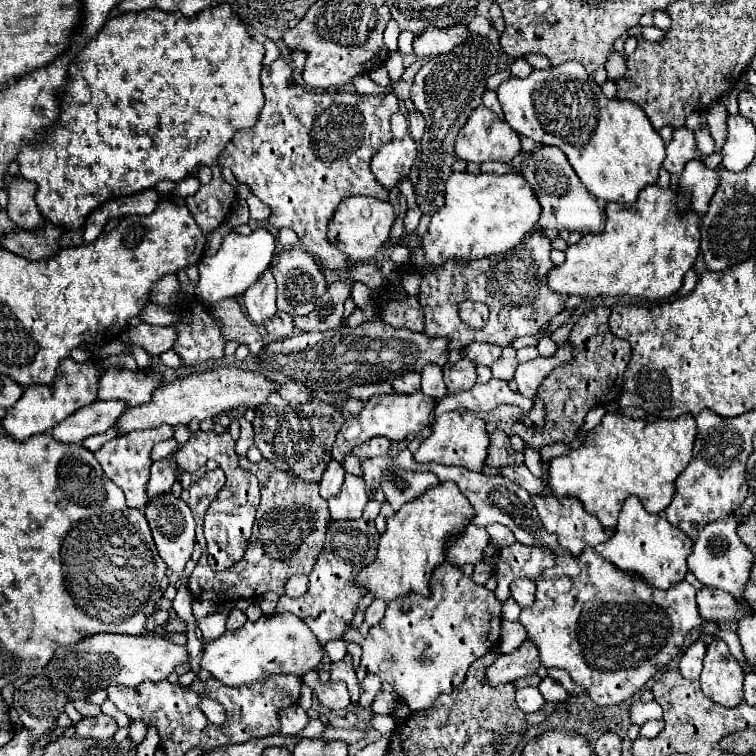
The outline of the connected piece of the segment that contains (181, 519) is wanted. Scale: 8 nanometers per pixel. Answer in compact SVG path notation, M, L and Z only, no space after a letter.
M174 494L162 496L160 500L152 500L152 504L146 506L144 516L152 528L152 538L156 544L156 550L160 554L160 558L166 562L166 566L176 572L178 576L182 576L186 562L190 560L190 554L194 550L194 536L196 536L196 524L194 524L194 516L188 508L188 504L182 498L176 498Z

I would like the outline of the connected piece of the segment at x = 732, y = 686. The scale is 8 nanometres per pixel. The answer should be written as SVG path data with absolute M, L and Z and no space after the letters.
M712 640L704 658L704 670L700 674L702 692L726 706L734 708L742 702L742 680L744 672L738 660L730 654L724 640Z

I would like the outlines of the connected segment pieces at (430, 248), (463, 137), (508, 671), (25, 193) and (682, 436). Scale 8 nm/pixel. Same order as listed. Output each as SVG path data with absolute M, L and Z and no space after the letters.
M452 172L446 180L446 204L430 218L428 230L420 238L426 266L442 266L448 260L472 262L508 252L532 232L538 216L540 204L518 172L504 176Z
M478 106L476 110L472 110L466 124L456 136L454 156L464 162L478 162L478 164L488 162L488 160L510 162L518 154L520 154L520 136L504 120L500 120L494 112L490 112L486 106Z
M526 640L516 652L500 654L488 668L486 668L486 684L500 686L506 682L514 682L518 678L530 676L540 668L538 648Z
M16 176L10 180L6 192L8 192L6 210L18 228L36 230L44 226L44 218L34 202L34 194L36 194L34 182L24 180L22 176Z
M608 412L602 422L586 434L586 442L550 462L550 488L558 498L576 496L584 508L606 528L616 528L620 508L628 496L638 496L650 514L660 514L674 498L676 478L688 466L696 440L696 420L692 414L682 414L672 420L632 420L618 412Z

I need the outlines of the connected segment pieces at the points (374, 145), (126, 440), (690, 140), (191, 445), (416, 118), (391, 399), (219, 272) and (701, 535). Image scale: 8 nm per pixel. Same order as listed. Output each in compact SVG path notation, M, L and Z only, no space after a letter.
M278 58L270 66L262 68L262 92L266 104L258 116L254 128L238 130L226 148L220 152L218 164L230 168L238 182L246 182L250 190L270 206L268 222L274 228L290 228L296 232L304 248L318 256L328 270L346 270L348 258L328 242L328 220L342 200L354 194L374 196L378 200L388 200L388 190L376 182L370 170L370 160L374 154L392 140L390 116L398 112L398 98L394 94L362 96L348 92L310 92L304 86L292 82L292 66L288 60Z
M162 424L160 428L154 428L154 430L138 430L138 432L128 432L124 436L118 436L118 438L106 442L98 452L94 452L94 458L100 462L102 470L126 494L126 506L128 508L144 510L144 506L148 502L146 496L144 496L144 484L148 482L148 468L152 464L150 450L158 442L172 438L172 434L174 434L174 428L168 426L168 424Z
M678 128L674 130L674 138L672 142L666 146L666 158L662 162L662 166L674 174L674 176L680 176L686 162L696 158L698 152L696 152L696 140L694 140L694 132L692 130L686 130L686 128Z
M214 430L210 432L194 432L188 442L184 442L176 452L174 452L174 464L176 464L176 480L184 472L196 472L196 468L204 466L206 460L216 460L222 470L228 468L238 468L238 454L234 450L234 440L228 432L216 434Z
M408 112L408 126L410 126L410 136L414 140L420 140L426 130L426 123L420 112Z
M412 392L412 394L380 394L380 396L372 396L372 400L368 400L360 412L358 418L350 418L342 424L336 442L332 446L332 458L342 462L344 456L348 452L352 452L354 446L374 438L374 436L384 436L390 442L400 442L406 440L406 436L410 434L418 434L422 428L426 428L430 424L430 416L434 412L436 406L436 398L424 396L424 392Z
M256 228L250 236L228 234L214 255L204 256L200 260L200 280L196 284L196 298L206 306L212 306L224 298L240 296L270 266L274 248L274 236L266 228Z
M728 516L716 522L710 522L698 532L698 538L694 540L692 554L688 556L688 570L698 578L700 584L710 588L720 588L728 594L732 594L736 600L744 598L744 586L750 578L750 568L754 564L754 556L750 548L738 538L736 534L736 518Z

